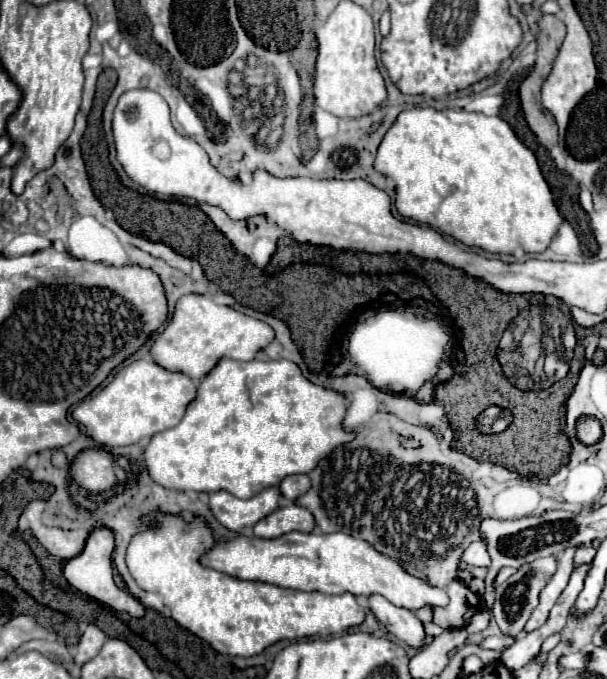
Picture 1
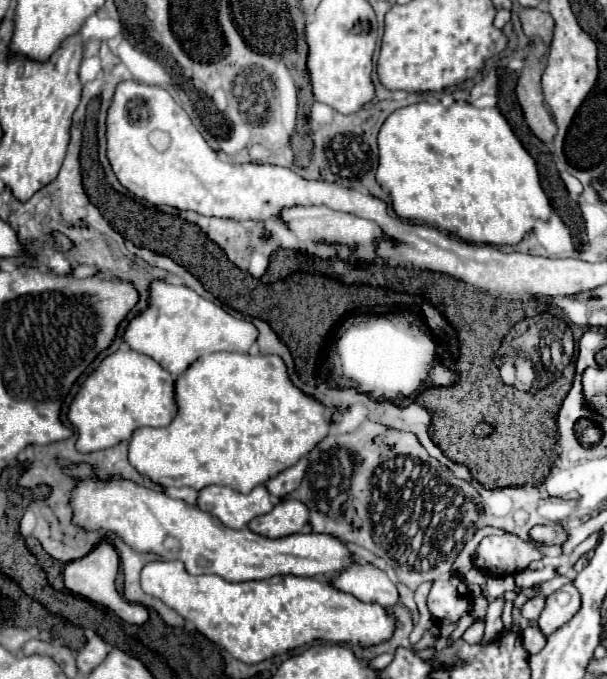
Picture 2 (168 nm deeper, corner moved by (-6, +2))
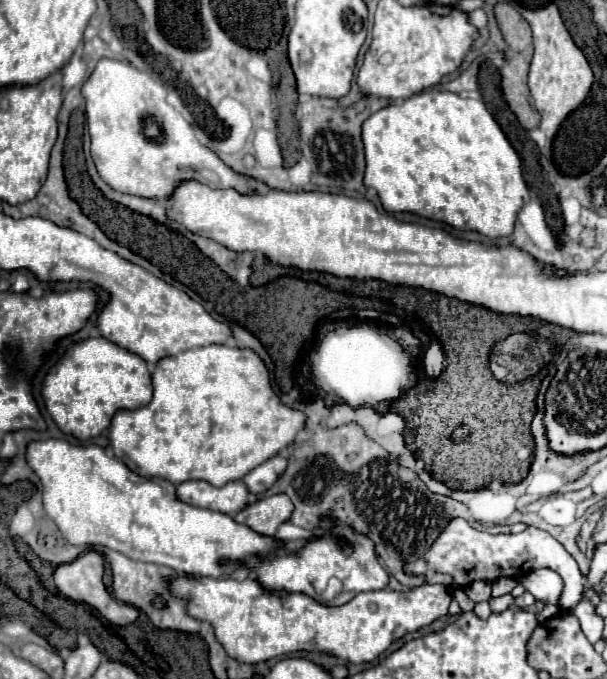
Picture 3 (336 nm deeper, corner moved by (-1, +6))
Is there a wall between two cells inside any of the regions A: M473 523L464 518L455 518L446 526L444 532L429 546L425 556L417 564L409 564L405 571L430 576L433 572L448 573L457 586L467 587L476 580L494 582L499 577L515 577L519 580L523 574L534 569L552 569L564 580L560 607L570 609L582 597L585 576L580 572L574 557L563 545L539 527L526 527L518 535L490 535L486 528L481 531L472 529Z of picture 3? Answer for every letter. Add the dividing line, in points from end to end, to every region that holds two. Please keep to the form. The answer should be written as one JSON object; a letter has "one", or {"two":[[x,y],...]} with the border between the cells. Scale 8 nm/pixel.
{"A":"one"}

